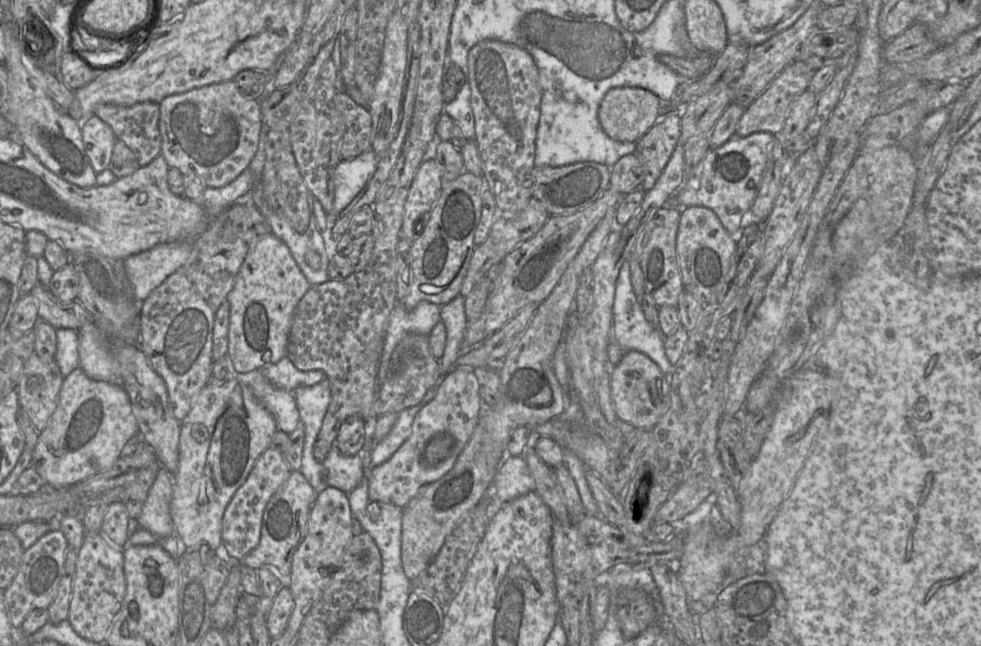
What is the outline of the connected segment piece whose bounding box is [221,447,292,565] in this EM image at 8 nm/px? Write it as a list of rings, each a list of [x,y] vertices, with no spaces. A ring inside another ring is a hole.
[[[268,447],[257,459],[245,482],[237,489],[222,517],[221,548],[232,564],[241,561],[259,543],[264,509],[271,496],[286,482],[291,469],[282,452]]]

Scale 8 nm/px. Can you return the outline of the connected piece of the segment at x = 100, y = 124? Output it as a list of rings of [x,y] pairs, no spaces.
[[[91,115],[80,123],[86,153],[96,173],[108,168],[116,136],[112,129],[98,116]]]

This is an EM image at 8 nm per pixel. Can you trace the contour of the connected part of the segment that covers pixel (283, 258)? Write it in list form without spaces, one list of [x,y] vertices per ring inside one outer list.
[[[272,232],[260,237],[248,251],[227,295],[230,306],[228,356],[239,373],[259,370],[267,363],[277,363],[287,356],[288,337],[296,307],[311,287],[294,260],[288,246]]]

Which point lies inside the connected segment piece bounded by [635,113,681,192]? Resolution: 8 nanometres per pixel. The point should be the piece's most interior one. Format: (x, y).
(654, 149)

